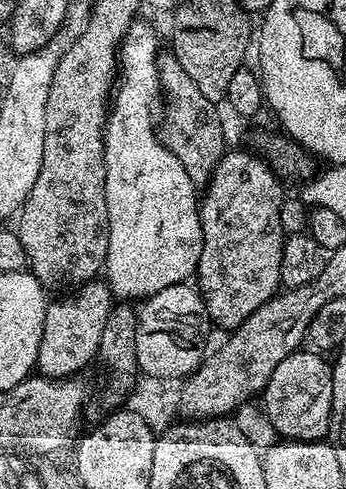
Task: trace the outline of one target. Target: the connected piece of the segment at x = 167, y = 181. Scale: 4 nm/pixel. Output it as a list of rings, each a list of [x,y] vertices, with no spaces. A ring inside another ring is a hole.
[[[136,20],[132,23],[132,25],[128,28],[128,32],[124,36],[124,40],[122,41],[122,49],[118,52],[118,64],[120,69],[117,71],[117,79],[116,85],[113,88],[112,101],[109,103],[109,114],[106,117],[106,130],[103,132],[103,148],[105,150],[106,157],[106,198],[107,198],[107,220],[109,222],[109,238],[107,240],[107,256],[105,260],[104,267],[104,278],[110,287],[110,291],[113,294],[113,297],[118,300],[134,300],[130,298],[138,298],[137,300],[145,300],[151,298],[153,294],[156,292],[164,292],[164,288],[172,288],[176,284],[180,284],[181,282],[186,282],[187,279],[197,271],[198,269],[198,261],[200,260],[200,252],[202,251],[202,216],[200,213],[200,194],[196,189],[195,184],[188,178],[188,174],[184,170],[183,164],[180,164],[180,160],[176,158],[165,147],[162,143],[161,138],[159,137],[159,126],[160,126],[160,111],[163,109],[163,99],[162,99],[162,91],[161,88],[161,80],[158,79],[158,60],[160,57],[160,49],[158,50],[158,34],[153,30],[152,27],[149,26],[148,23],[142,22],[143,20]]]

